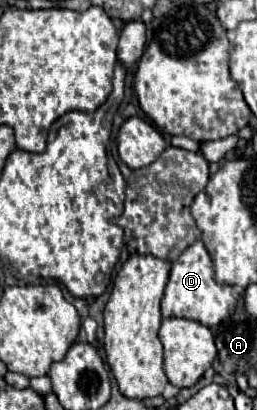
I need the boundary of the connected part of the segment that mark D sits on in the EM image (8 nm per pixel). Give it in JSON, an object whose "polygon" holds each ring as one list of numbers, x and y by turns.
{"polygon":[[198,239,188,249,184,249,182,255,172,263,170,279,164,289,164,297,162,297,162,315,164,317,186,317,206,327,214,327,220,321,228,319,234,313,234,307,236,307,236,299,232,297,232,287,216,283,214,263,204,243]]}

